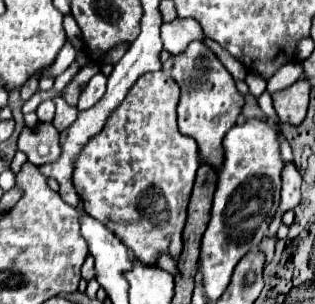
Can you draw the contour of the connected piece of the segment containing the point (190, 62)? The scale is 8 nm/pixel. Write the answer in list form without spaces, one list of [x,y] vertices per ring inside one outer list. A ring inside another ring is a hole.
[[[192,41],[184,53],[174,57],[172,77],[182,87],[182,99],[178,103],[180,131],[196,139],[200,147],[200,157],[206,163],[214,163],[214,167],[220,167],[224,159],[222,139],[226,131],[236,123],[244,105],[244,97],[238,93],[236,83],[226,67],[202,41]]]

